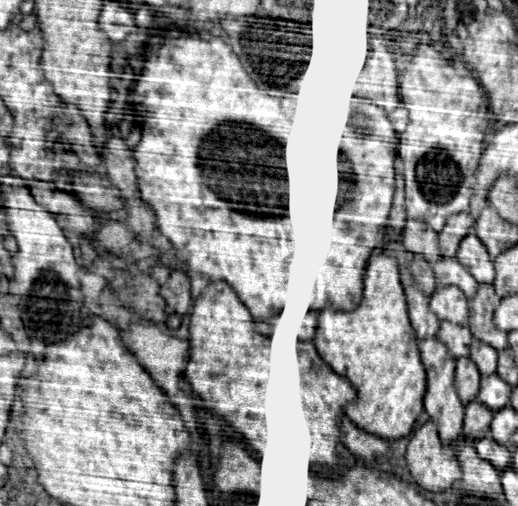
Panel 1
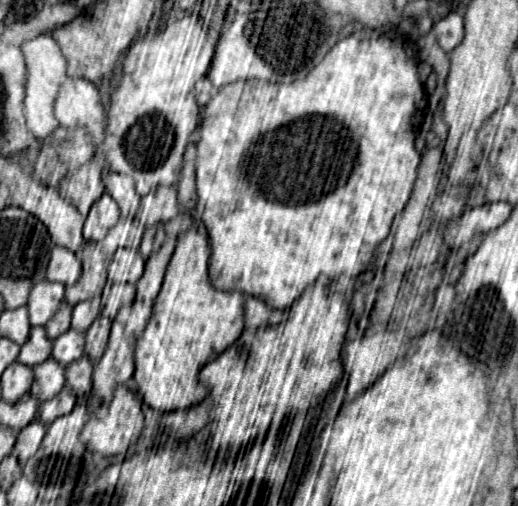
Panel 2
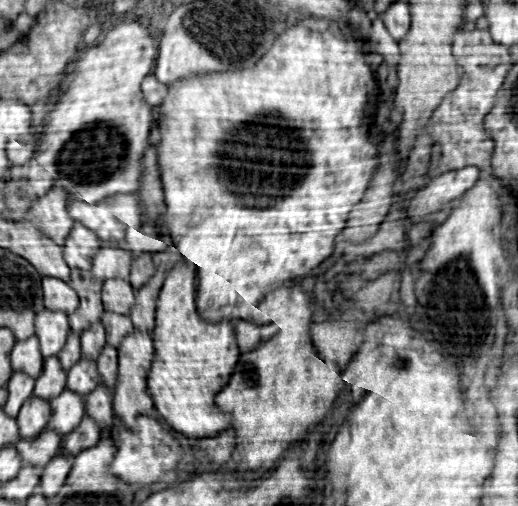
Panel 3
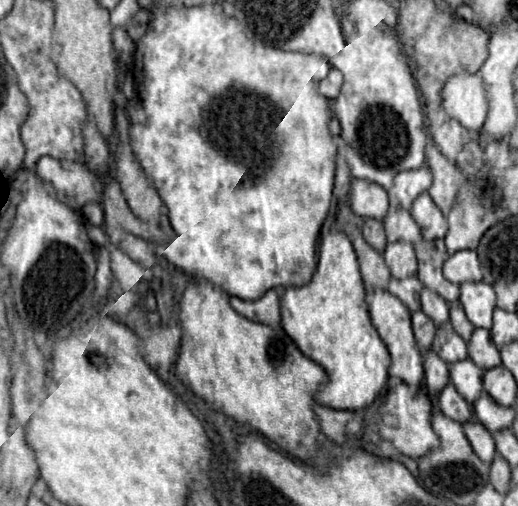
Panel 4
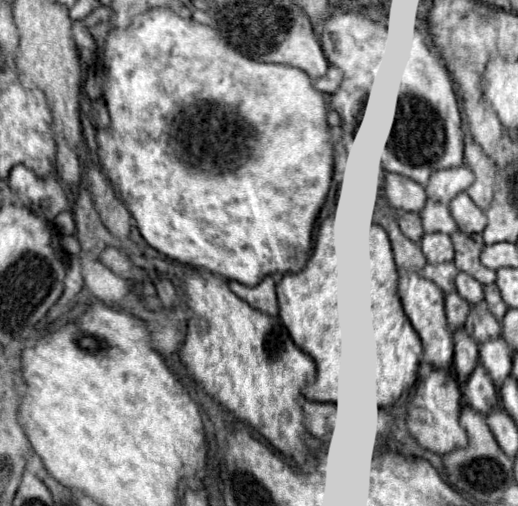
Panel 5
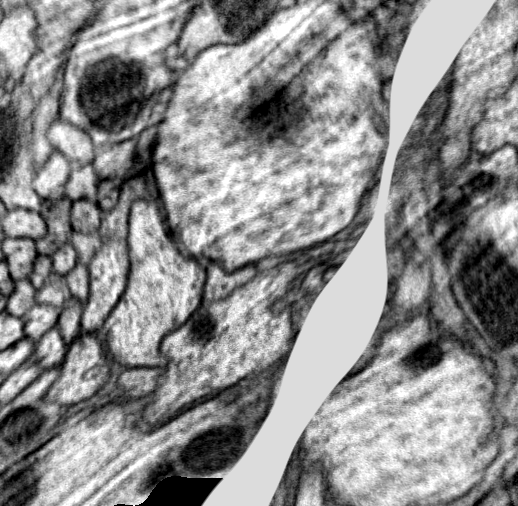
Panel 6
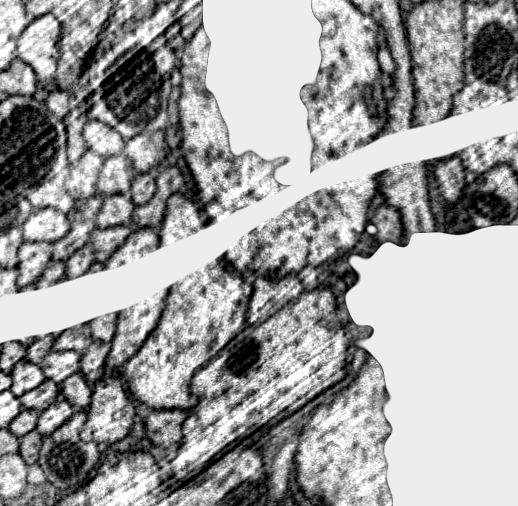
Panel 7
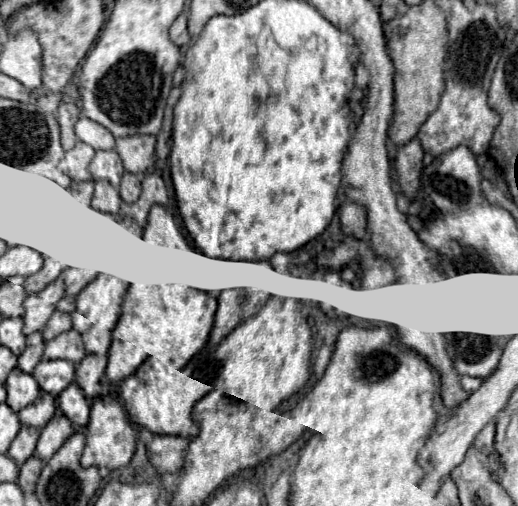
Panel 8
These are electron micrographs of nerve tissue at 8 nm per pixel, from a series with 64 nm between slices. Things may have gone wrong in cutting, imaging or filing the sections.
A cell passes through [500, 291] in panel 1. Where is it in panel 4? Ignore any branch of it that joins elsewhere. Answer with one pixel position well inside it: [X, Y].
[507, 180]

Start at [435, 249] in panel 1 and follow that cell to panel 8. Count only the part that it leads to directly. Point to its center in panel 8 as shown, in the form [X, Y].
[137, 153]

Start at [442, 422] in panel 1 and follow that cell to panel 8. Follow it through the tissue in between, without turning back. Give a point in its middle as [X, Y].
[99, 302]

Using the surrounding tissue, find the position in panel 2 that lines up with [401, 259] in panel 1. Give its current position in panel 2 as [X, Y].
[175, 230]

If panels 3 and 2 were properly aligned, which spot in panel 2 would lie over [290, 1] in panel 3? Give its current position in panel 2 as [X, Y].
[345, 14]

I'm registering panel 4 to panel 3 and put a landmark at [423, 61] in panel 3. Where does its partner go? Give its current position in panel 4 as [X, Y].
[84, 31]

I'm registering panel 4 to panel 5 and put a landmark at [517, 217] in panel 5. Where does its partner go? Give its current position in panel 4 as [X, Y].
[478, 219]

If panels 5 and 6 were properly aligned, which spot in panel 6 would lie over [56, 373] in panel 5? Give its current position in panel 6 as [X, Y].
[463, 384]

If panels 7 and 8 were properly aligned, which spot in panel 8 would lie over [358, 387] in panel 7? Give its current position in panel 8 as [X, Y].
[323, 387]

